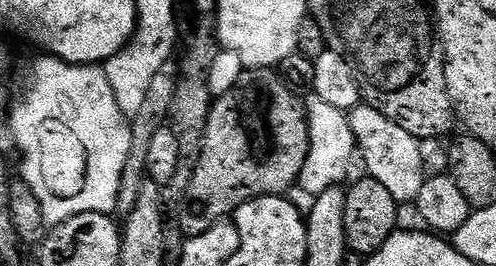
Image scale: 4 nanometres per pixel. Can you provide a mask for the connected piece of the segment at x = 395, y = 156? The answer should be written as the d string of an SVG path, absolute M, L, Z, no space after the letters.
M359 105L349 112L350 128L354 134L354 145L360 156L360 163L366 166L365 174L371 179L380 181L388 193L400 205L413 204L417 200L424 182L422 175L423 144L412 137L412 133L400 129L396 121L388 121L384 113L376 109Z

